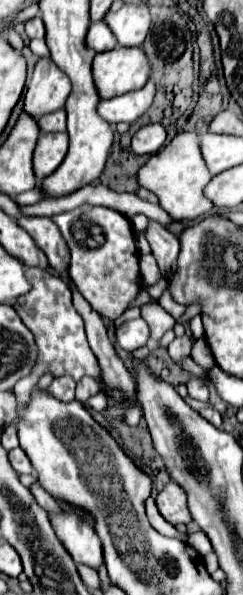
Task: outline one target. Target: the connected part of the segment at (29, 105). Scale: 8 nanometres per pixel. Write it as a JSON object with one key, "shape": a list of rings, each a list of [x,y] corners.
{"shape":[[[42,57],[36,67],[32,81],[26,87],[24,111],[30,117],[42,117],[62,109],[70,93],[70,79],[58,69],[50,57]]]}

